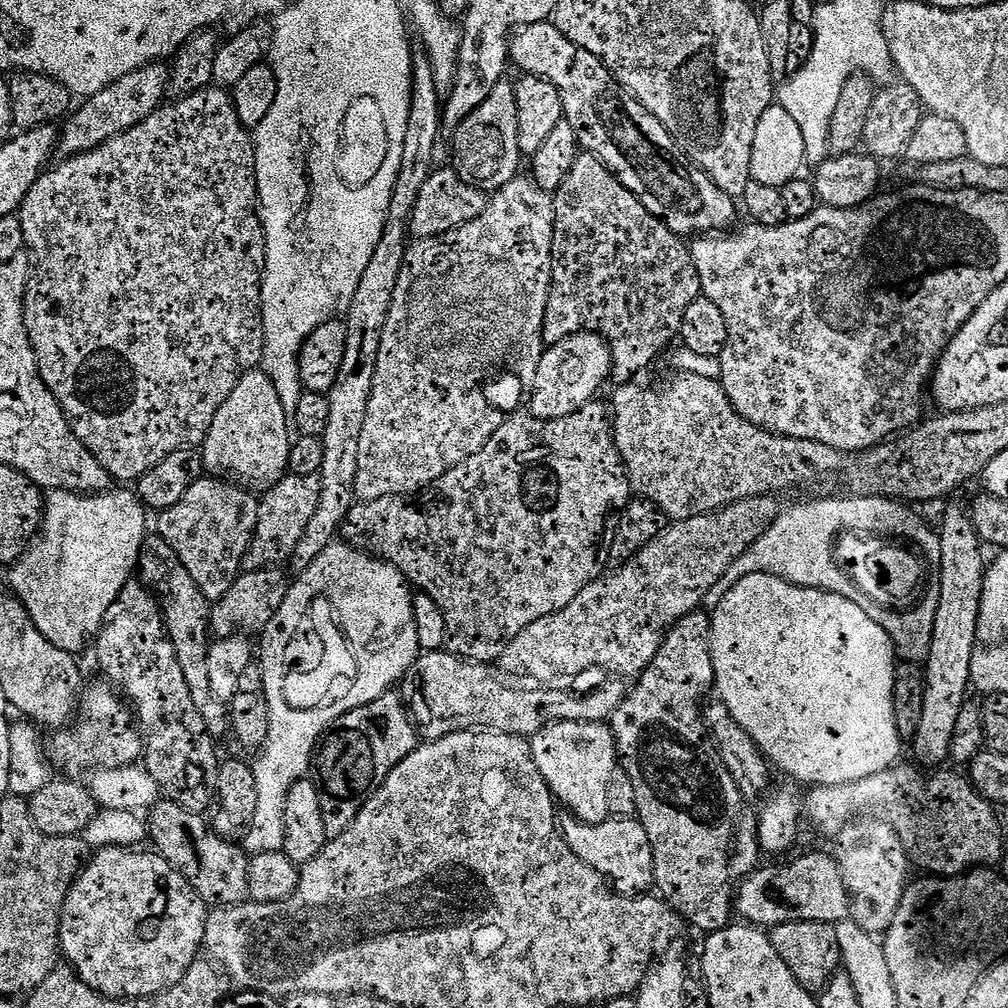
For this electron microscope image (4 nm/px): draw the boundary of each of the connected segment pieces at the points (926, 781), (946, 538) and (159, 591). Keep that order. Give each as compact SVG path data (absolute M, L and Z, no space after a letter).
M905 762L874 774L870 778L862 778L858 782L839 784L838 786L816 786L804 800L804 812L812 819L812 824L824 836L835 838L840 835L840 829L853 818L859 817L860 812L867 804L873 804L879 815L886 818L887 823L898 834L904 852L909 861L920 868L925 868L925 873L936 878L955 878L969 870L979 869L981 866L999 865L1000 859L1006 855L1004 848L1004 832L1000 829L1000 820L996 817L997 810L984 798L963 776L955 776L952 772L936 770L932 777L919 767L911 768Z
M960 508L950 509L940 524L938 535L942 550L942 582L930 654L923 665L922 718L914 737L919 763L936 764L932 766L943 765L940 763L949 759L950 738L954 738L958 714L962 714L962 706L969 699L972 660L978 651L976 631L986 571L985 545L976 532L975 520L965 509L964 512Z
M159 534L149 535L145 539L140 551L138 576L147 587L152 589L157 597L162 598L164 624L168 627L168 636L174 642L204 640L207 636L210 636L210 621L212 618L210 601L204 597L202 590L198 590L194 578L190 578L186 566L178 558L178 554Z

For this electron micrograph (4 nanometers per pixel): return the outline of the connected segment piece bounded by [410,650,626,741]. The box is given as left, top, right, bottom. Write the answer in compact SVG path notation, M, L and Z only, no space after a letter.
M448 650L421 655L414 668L414 676L420 679L420 689L413 694L412 700L410 696L410 715L419 735L425 741L473 730L536 738L549 725L561 722L608 722L626 695L626 684L624 688L623 682L620 681L623 679L620 678L612 678L616 680L608 680L601 688L580 697L576 697L572 692L563 692L560 688L552 688L556 686L515 688L495 672L495 667L478 664L475 660L469 660Z

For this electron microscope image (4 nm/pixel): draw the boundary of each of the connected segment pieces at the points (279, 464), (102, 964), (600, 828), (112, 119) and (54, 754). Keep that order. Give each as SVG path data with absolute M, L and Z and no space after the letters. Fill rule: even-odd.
M253 370L241 378L230 398L222 402L202 445L204 467L213 477L263 494L289 475L288 463L293 443L289 409L285 408L268 373Z
M99 849L72 884L60 919L63 959L86 986L114 1000L141 1000L168 991L204 948L209 914L204 899L170 862L142 851Z
M571 814L565 817L558 827L566 846L570 846L586 866L603 876L609 888L622 896L642 896L655 885L652 843L639 819L610 818L601 824L587 824Z
M157 62L139 68L137 72L118 78L109 88L103 88L98 94L87 97L84 104L67 117L62 133L58 138L58 152L61 157L81 156L118 138L122 133L138 126L150 114L154 114L165 103L168 94L170 68L167 63ZM68 124L68 125L67 125Z
M107 682L93 688L85 687L74 719L67 726L53 731L51 736L52 741L48 740L46 744L47 755L55 767L57 764L64 771L61 773L72 778L79 777L79 772L91 774L101 768L124 768L137 763L144 755L144 738L134 723L129 705Z

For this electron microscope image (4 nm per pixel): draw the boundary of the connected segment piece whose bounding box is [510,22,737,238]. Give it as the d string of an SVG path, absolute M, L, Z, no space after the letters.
M555 23L523 25L511 37L510 60L515 67L517 64L521 68L521 73L543 76L558 89L564 103L565 117L580 133L583 143L587 147L589 144L593 148L589 149L599 154L613 173L623 177L629 189L639 189L643 193L644 205L656 213L668 225L671 232L681 238L692 238L697 234L728 230L737 223L735 222L737 201L732 195L723 192L703 170L690 162L676 139L668 133L664 123L657 116L650 115L644 105L616 79L615 74L597 56L576 45Z

